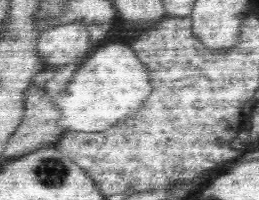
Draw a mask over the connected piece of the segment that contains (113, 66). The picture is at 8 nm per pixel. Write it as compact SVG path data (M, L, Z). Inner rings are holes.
M100 43L88 55L88 61L80 64L80 69L73 73L74 77L68 83L66 93L54 101L64 115L58 125L84 133L106 131L108 127L116 125L122 117L139 112L152 91L149 71L128 45Z

